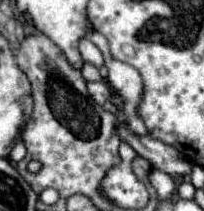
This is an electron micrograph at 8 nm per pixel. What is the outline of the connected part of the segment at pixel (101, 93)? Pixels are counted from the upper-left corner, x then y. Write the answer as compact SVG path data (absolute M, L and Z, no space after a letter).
M90 82L88 92L98 104L104 104L108 100L108 86L104 86L104 82Z

